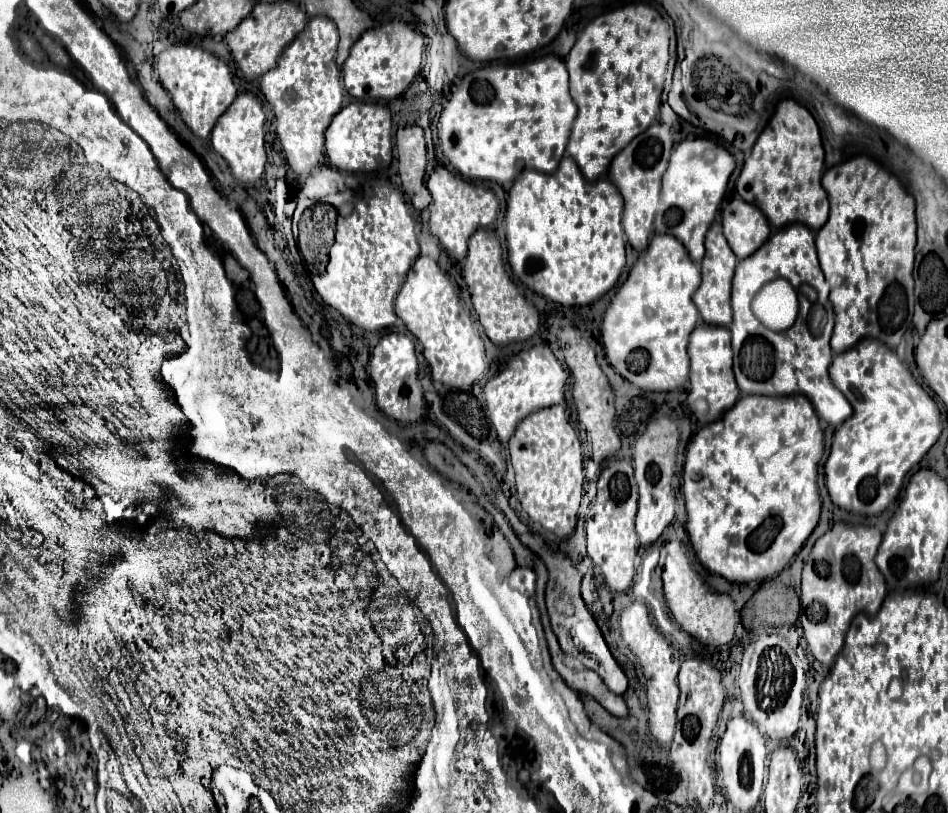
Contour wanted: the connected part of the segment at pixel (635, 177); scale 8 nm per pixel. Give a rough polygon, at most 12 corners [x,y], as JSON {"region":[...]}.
{"region":[[655,121],[613,161],[623,229],[643,251],[673,151]]}

